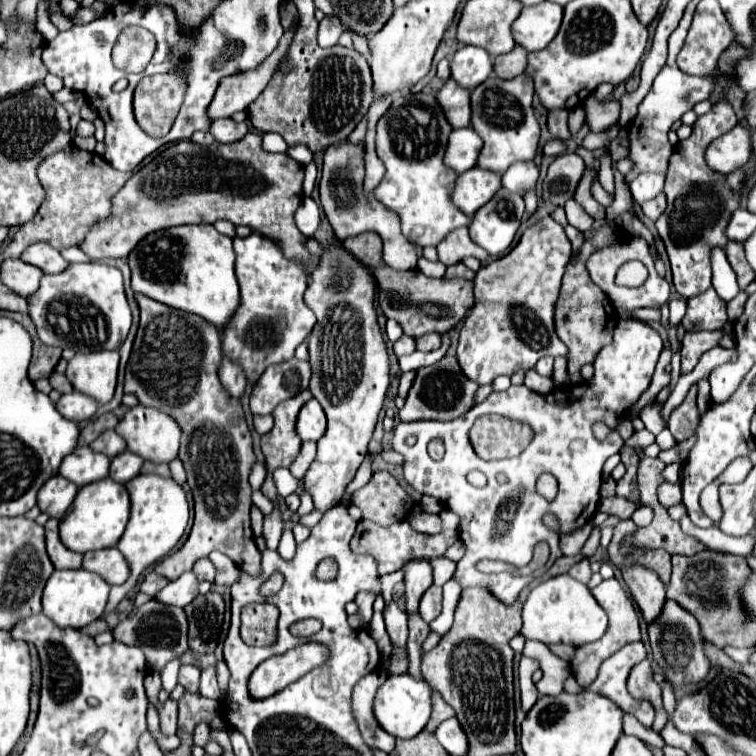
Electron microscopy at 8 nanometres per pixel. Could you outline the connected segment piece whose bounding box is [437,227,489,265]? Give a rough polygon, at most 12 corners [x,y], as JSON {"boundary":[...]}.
{"boundary":[[465,227],[449,233],[437,247],[445,265],[467,257],[485,261],[489,253],[477,247]]}

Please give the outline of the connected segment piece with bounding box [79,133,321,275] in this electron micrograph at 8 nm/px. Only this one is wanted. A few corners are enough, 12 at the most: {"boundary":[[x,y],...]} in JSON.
{"boundary":[[261,135],[179,141],[79,245],[127,257],[183,223],[249,225],[311,275],[303,165]]}

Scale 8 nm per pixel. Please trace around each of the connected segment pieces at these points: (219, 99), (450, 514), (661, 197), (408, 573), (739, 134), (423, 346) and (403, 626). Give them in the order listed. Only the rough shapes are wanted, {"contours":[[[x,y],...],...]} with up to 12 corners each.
{"contours":[[[285,31],[277,51],[255,71],[225,77],[207,117],[247,111],[267,87],[293,31]],[[444,507],[439,515],[442,518],[440,533],[445,529],[459,528],[459,517]],[[659,193],[655,199],[641,205],[643,213],[649,219],[665,211],[665,193]],[[429,559],[407,561],[407,613],[415,613],[421,595],[433,585]],[[735,125],[705,153],[707,165],[733,173],[751,157],[751,129]],[[437,333],[417,337],[419,351],[433,351],[441,347]],[[391,601],[385,607],[385,625],[391,643],[405,647],[407,613]]]}

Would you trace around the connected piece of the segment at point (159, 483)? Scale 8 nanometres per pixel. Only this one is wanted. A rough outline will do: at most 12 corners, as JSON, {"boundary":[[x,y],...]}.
{"boundary":[[159,475],[133,477],[131,519],[117,547],[131,575],[111,587],[109,615],[151,563],[179,543],[185,491]]}

